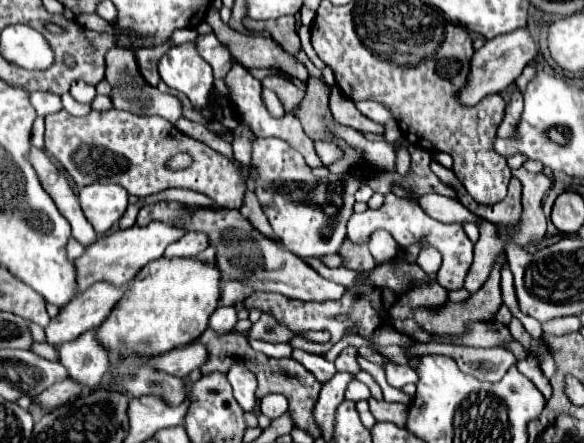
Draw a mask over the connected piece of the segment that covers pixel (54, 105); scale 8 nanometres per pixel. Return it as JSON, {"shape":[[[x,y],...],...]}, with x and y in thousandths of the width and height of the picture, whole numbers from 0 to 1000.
{"shape":[[[72,205],[51,210],[51,233],[55,233],[55,242],[62,246],[65,264],[79,264],[79,260],[96,255],[96,251],[106,246],[106,233],[103,233],[103,219],[99,219],[99,214],[72,210]]]}

